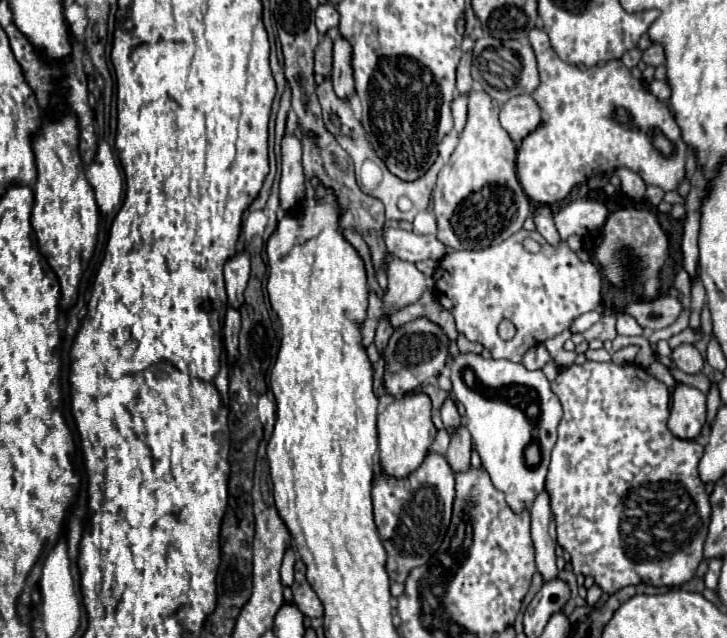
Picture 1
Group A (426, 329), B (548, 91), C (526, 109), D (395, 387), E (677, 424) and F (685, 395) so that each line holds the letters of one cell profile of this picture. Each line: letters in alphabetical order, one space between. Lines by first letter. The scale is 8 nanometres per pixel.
A D
B
C
E F

